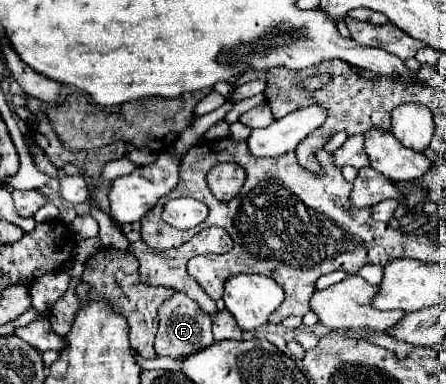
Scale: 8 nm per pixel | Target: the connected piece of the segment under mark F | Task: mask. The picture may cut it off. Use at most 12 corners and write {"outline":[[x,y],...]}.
{"outline":[[175,291],[155,351],[181,361],[213,343],[211,317]]}

